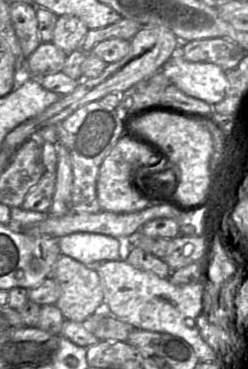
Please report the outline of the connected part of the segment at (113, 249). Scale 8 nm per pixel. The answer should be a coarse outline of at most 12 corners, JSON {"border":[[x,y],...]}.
{"border":[[76,232],[58,239],[63,255],[95,267],[120,260],[120,241]]}

